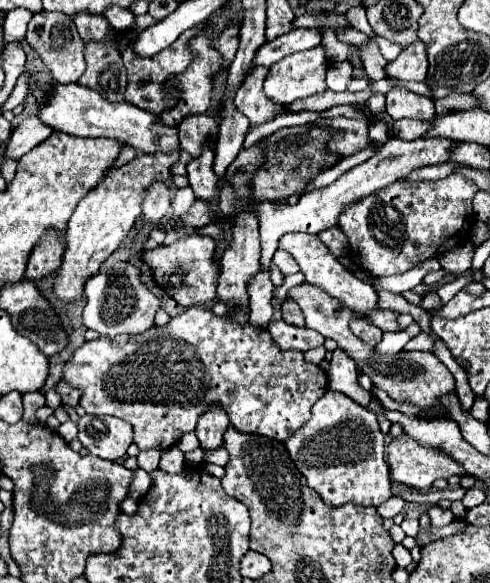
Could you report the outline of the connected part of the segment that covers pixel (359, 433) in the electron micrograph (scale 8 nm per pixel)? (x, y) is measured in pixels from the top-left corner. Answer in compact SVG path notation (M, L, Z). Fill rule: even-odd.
M327 391L311 409L313 417L295 431L285 447L307 477L307 485L315 489L327 505L373 505L379 507L391 497L389 467L385 463L385 439L373 411L355 403L339 391Z

